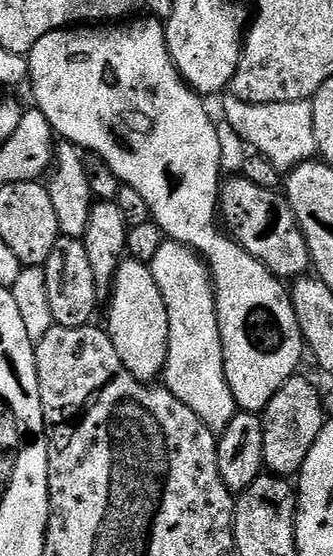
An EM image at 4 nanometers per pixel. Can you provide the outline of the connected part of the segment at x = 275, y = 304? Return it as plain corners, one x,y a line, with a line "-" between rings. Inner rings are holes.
130,19
125,23
115,24
113,27
67,27
44,35
44,39
35,43
32,51
28,54
30,64
28,85
34,88
33,104
45,115
50,128
61,140
70,141
79,149
89,151
93,156
100,158
117,175
123,185
130,185
136,191
140,191
144,203
148,203
152,221
159,226
169,240
178,241
182,245
189,245
205,261
214,282
218,326
220,327
222,350
224,351
224,371
228,383
232,387
232,395
236,399
239,410
261,414
262,410
266,408
266,404
272,399
272,395
276,395
276,391
280,391
280,387
284,387
287,379
299,372
298,364
302,361
302,353
304,357
302,332
300,331
300,323
296,319
296,311
292,307
290,291
284,284
283,278
276,276
268,267
264,267
264,263
260,263
251,253
244,251
242,245
220,228
216,218
220,213
220,178
224,172
221,165
220,139
217,138
215,118
210,118
210,113
206,110
205,103
202,102
205,100
195,93
187,85
185,79
179,75
176,63
166,46
166,31
163,22
157,19
134,20
138,19

